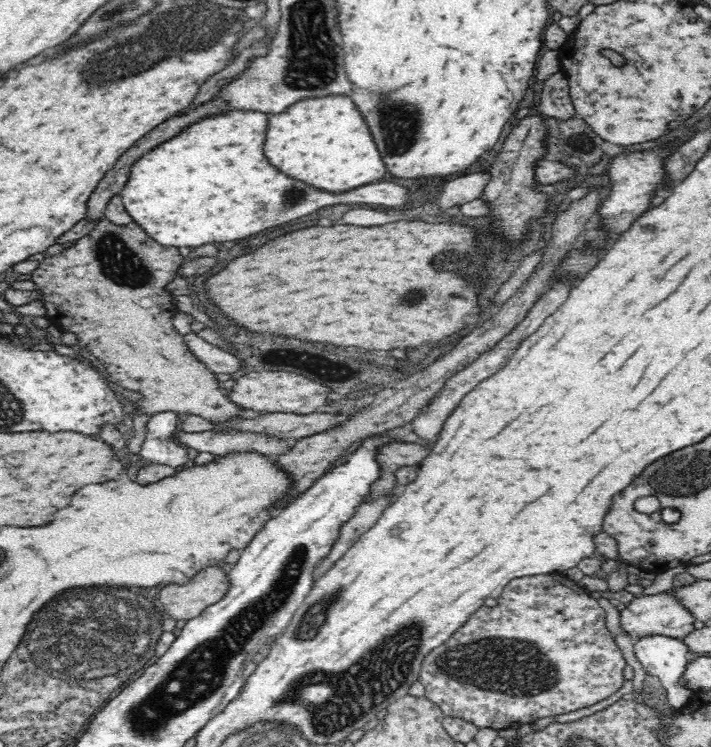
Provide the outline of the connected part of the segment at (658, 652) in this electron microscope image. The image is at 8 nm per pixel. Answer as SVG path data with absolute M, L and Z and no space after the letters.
M652 634L634 641L636 658L645 673L656 676L668 693L670 706L681 709L692 700L693 692L684 690L679 681L689 664L686 654L689 648L683 639Z

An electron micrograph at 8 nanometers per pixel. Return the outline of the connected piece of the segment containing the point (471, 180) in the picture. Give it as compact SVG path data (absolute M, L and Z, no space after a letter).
M487 172L462 175L460 178L443 182L443 190L437 199L440 210L445 212L454 204L464 204L482 199L488 180L490 180L490 173Z

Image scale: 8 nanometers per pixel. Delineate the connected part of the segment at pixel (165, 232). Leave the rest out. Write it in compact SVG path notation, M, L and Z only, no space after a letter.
M232 110L202 118L134 162L130 178L118 196L122 196L132 220L158 244L178 248L240 240L334 204L412 204L416 208L410 191L392 182L370 183L346 194L330 194L280 174L264 156L266 126L268 116L254 110Z

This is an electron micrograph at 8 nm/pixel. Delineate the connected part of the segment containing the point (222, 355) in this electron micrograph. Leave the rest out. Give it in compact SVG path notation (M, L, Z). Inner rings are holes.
M194 331L183 336L184 343L192 351L194 358L206 365L208 370L216 374L234 374L240 370L240 359L231 352L224 351L214 344L198 338Z

